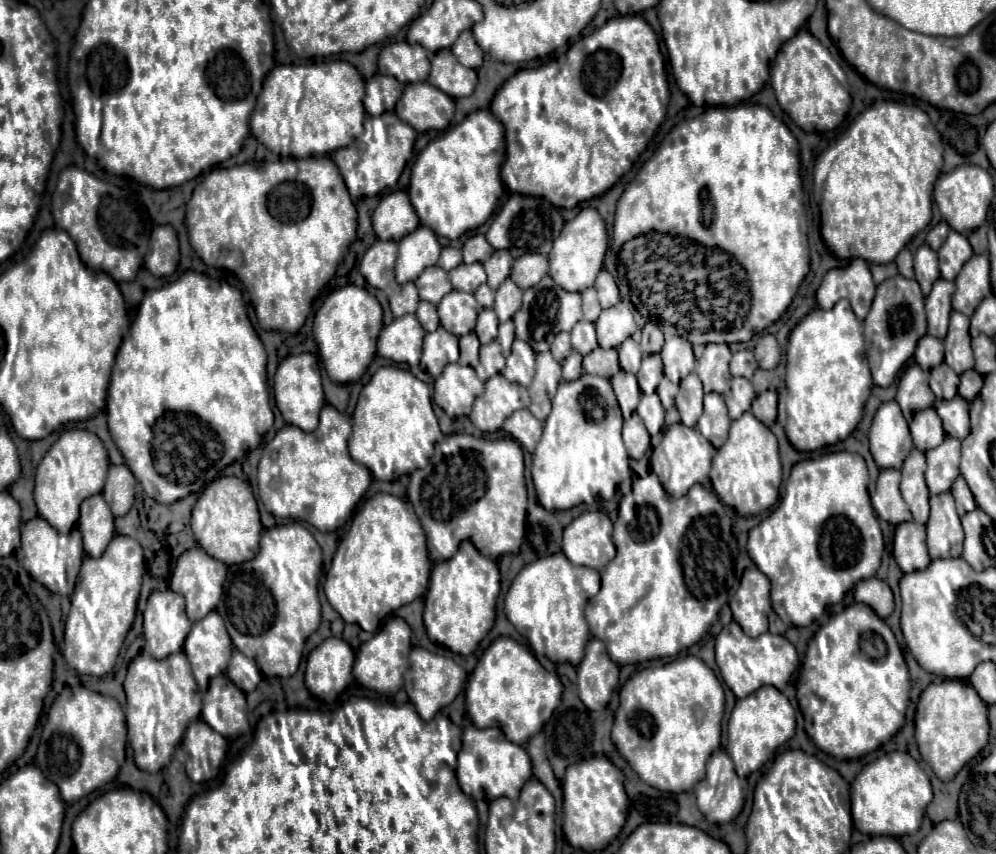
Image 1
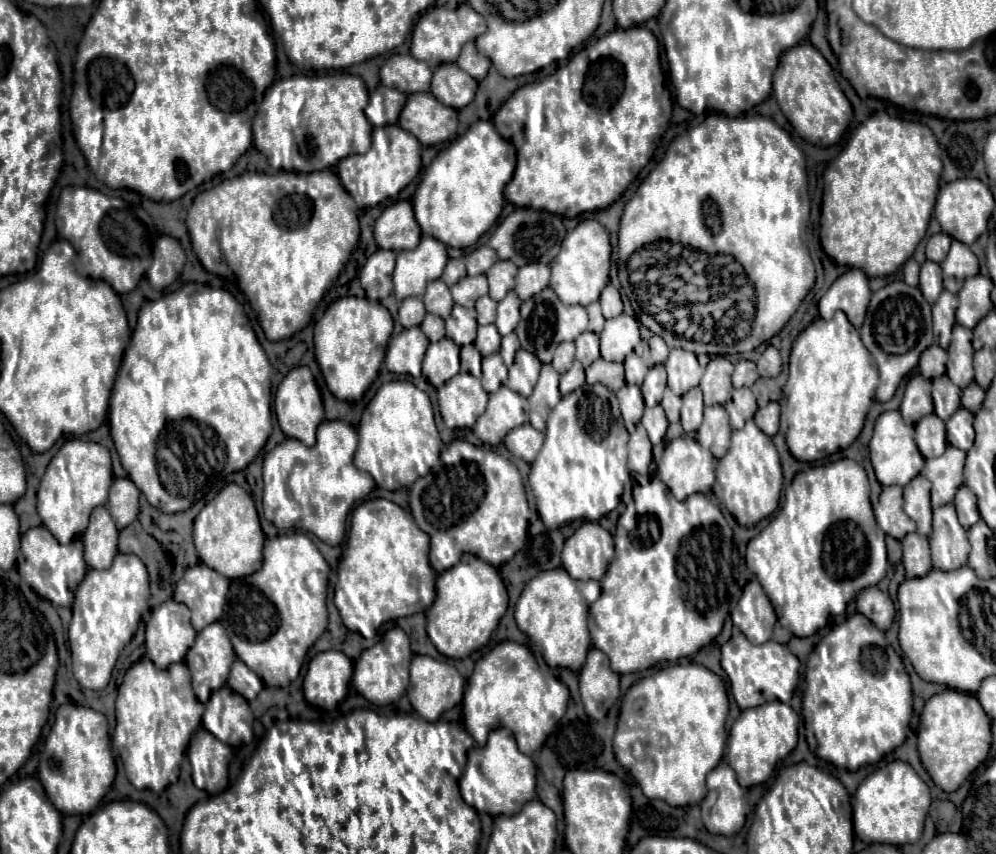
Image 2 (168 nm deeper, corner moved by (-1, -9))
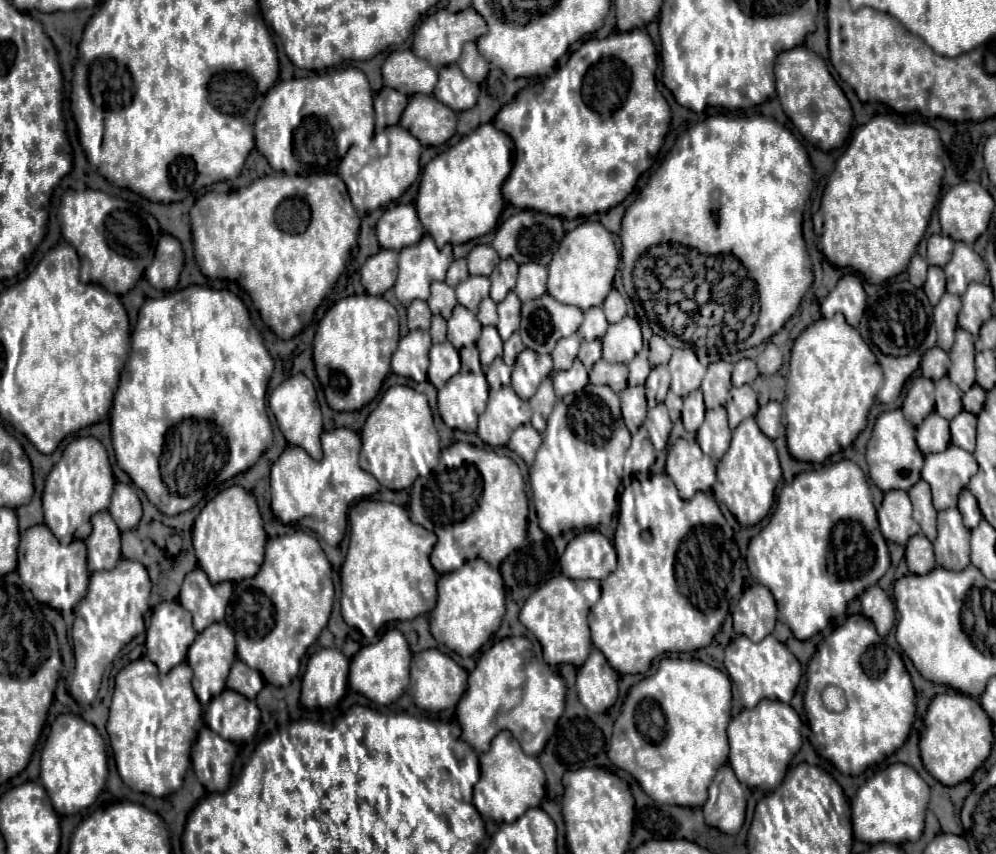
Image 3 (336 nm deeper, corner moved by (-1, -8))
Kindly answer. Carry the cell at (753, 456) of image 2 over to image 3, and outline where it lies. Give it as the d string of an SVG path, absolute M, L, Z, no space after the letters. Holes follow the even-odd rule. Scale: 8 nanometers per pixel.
M755 418L743 420L733 430L731 448L717 464L717 482L713 486L717 502L725 504L741 526L755 526L769 514L775 498L775 486L779 484L779 480L781 468L773 440L759 430Z

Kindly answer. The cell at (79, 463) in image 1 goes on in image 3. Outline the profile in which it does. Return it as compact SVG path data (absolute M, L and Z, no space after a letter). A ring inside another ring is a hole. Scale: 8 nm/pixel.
M75 438L69 442L61 454L61 460L53 466L45 480L45 490L43 490L43 514L45 514L45 524L47 528L61 540L61 544L69 544L75 538L81 536L85 540L91 532L89 516L93 512L101 512L109 508L109 496L113 492L113 472L111 464L107 458L105 446L93 438Z

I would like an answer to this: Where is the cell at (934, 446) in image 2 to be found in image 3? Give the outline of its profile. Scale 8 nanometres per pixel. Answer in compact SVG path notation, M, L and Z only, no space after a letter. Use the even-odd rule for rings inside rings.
M931 412L917 428L917 446L923 454L943 452L949 446L949 422Z

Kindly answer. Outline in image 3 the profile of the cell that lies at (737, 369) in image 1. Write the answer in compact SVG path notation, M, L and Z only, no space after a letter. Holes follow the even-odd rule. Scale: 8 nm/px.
M739 360L733 370L733 386L751 384L757 376L759 376L759 370L753 360Z

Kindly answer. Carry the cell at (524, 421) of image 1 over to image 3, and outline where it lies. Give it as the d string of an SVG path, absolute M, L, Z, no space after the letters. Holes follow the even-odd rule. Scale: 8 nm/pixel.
M531 424L517 428L507 444L507 448L513 450L517 456L521 456L527 466L531 466L535 462L539 446L541 446L541 434Z

